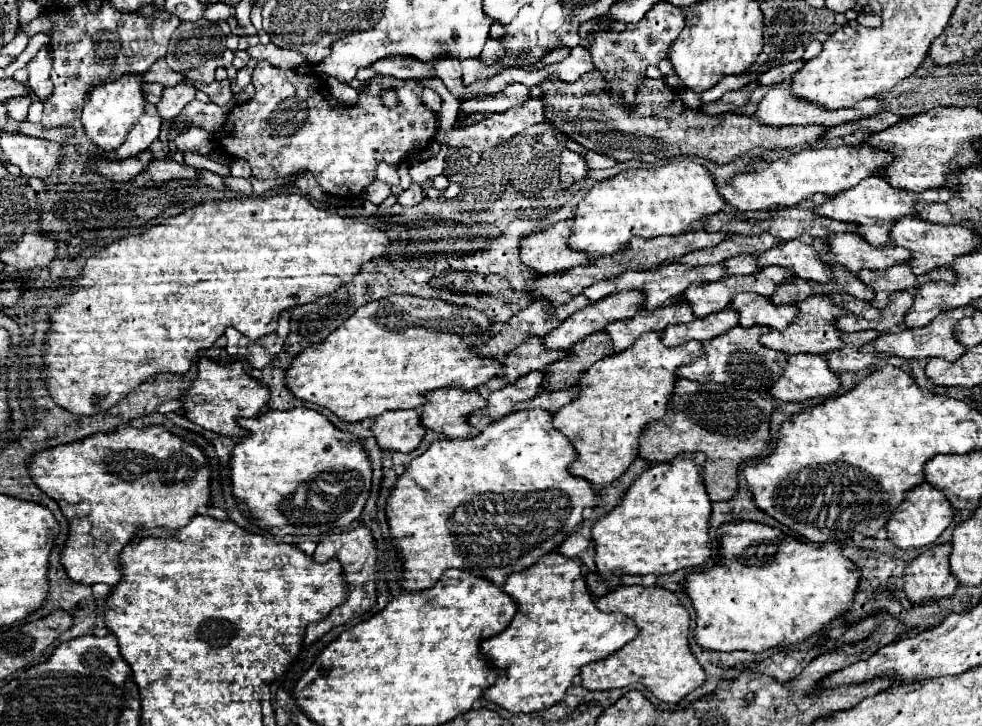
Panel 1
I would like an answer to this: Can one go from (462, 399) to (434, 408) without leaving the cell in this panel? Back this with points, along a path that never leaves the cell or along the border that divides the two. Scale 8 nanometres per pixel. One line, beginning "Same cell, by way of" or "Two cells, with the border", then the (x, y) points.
Same cell, by way of (450, 405)

